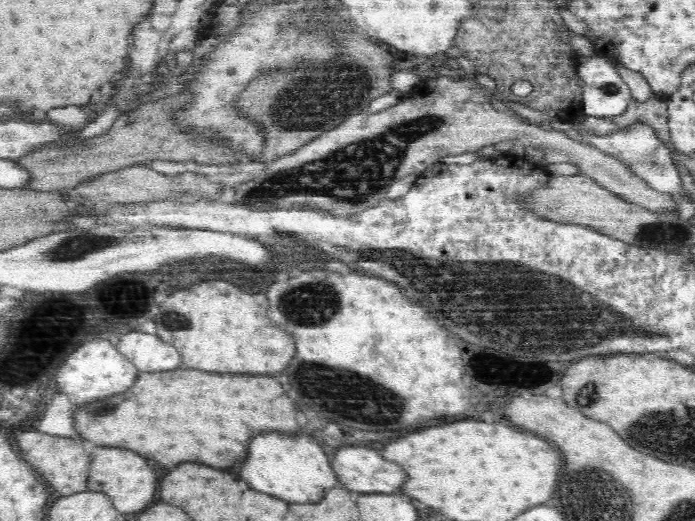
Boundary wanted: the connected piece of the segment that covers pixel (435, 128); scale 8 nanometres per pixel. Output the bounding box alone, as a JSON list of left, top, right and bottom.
[234,74,678,217]

